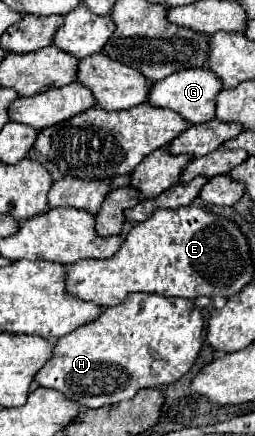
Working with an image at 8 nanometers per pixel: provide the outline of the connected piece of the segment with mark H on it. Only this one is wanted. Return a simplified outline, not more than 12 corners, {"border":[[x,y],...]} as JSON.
{"border":[[130,294],[36,382],[88,408],[188,374],[202,310]]}

